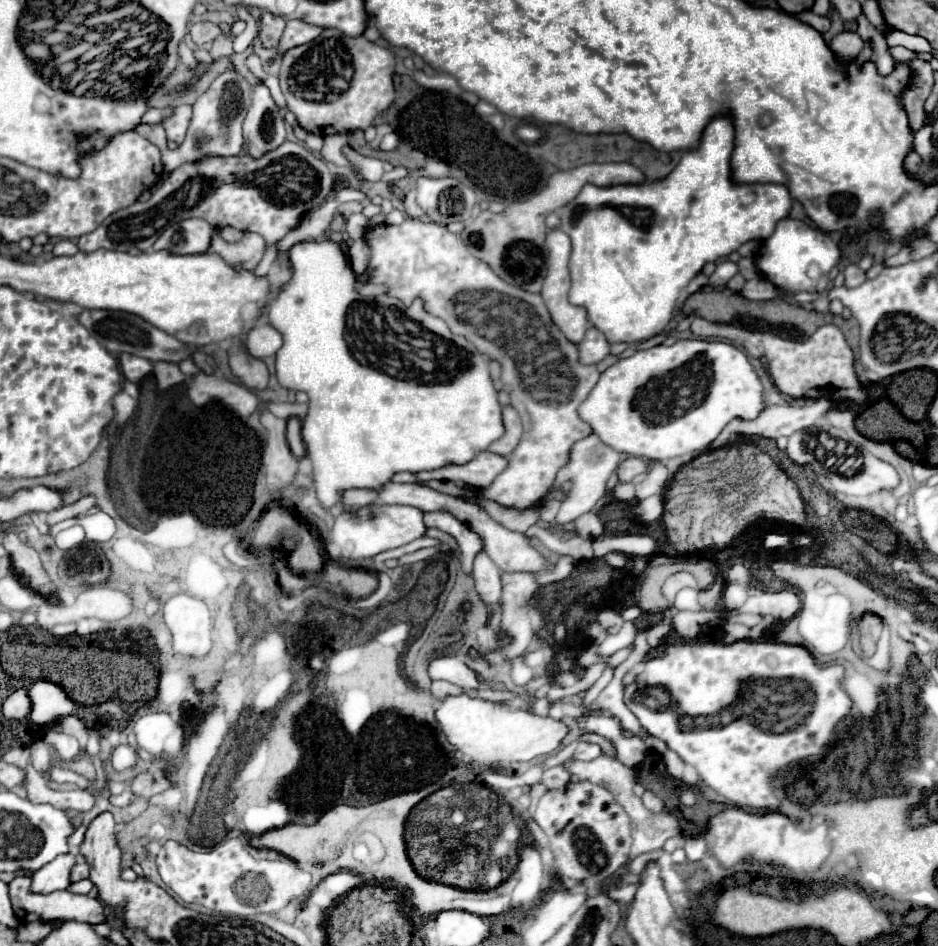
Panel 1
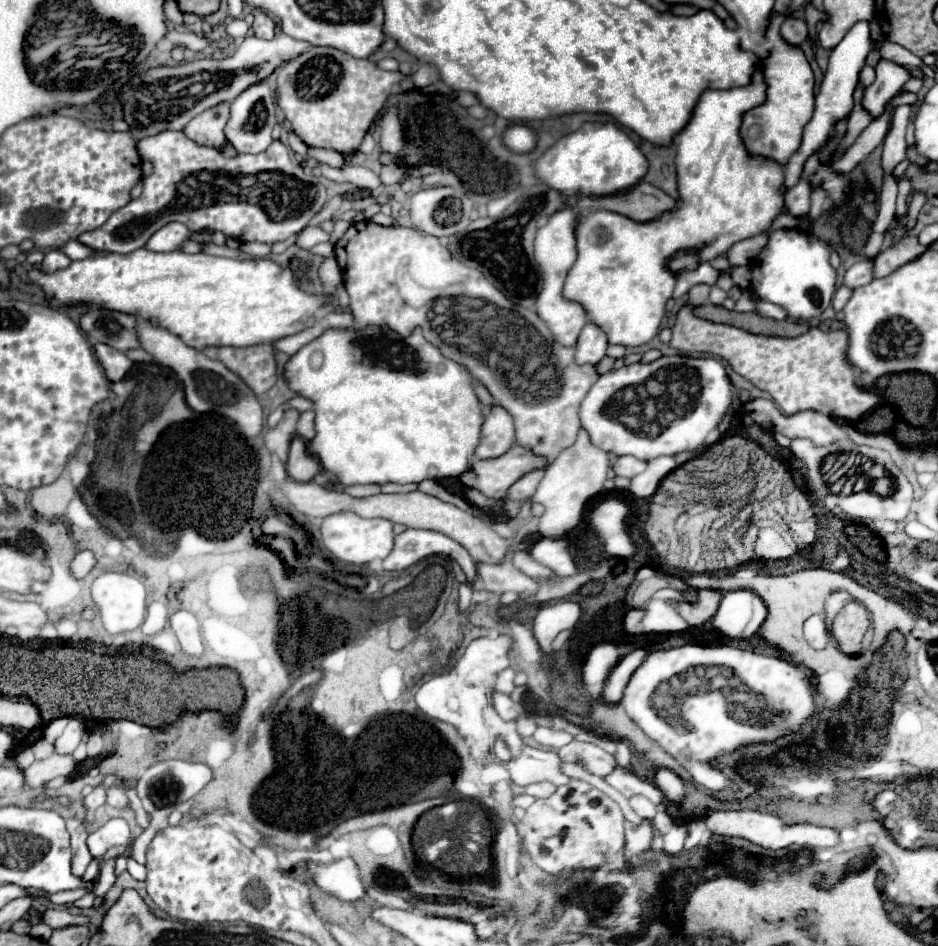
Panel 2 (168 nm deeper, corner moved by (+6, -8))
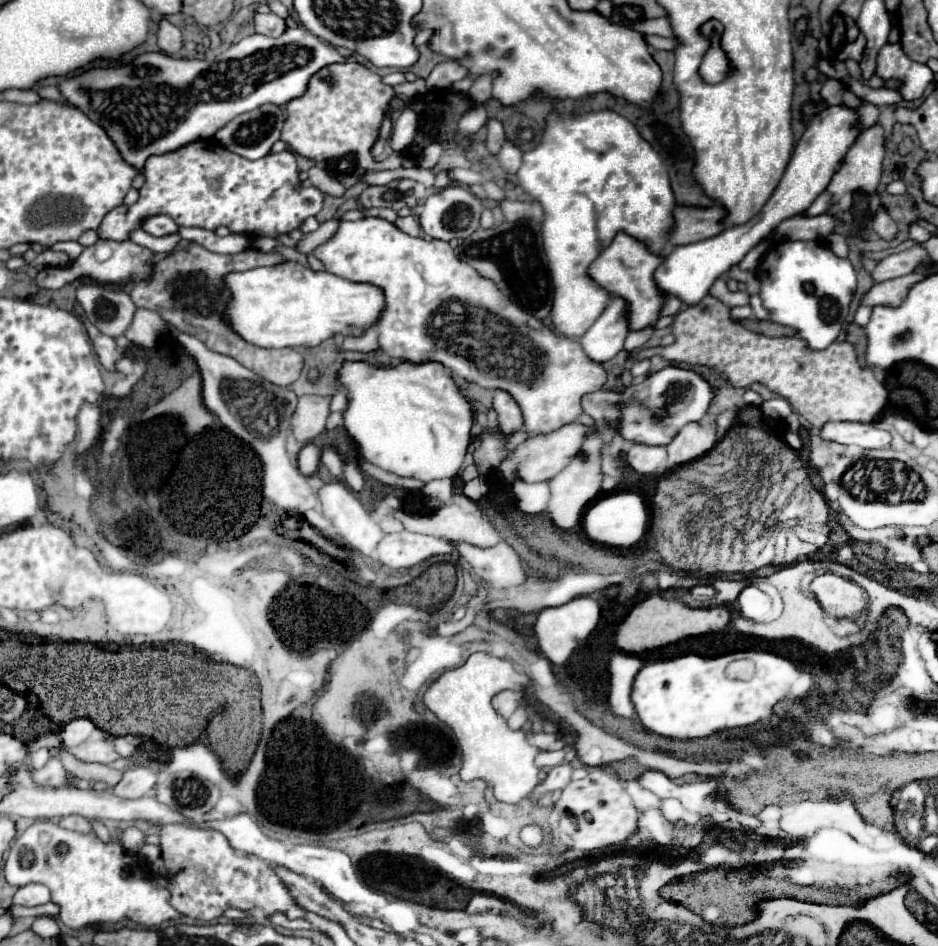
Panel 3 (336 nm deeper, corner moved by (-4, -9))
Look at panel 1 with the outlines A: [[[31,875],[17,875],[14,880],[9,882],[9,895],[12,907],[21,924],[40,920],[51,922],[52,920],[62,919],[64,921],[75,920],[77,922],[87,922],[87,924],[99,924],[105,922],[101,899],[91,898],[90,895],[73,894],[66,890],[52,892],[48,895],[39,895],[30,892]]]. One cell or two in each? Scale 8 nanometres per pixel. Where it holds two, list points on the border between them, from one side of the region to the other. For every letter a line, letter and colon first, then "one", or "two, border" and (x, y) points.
A: one

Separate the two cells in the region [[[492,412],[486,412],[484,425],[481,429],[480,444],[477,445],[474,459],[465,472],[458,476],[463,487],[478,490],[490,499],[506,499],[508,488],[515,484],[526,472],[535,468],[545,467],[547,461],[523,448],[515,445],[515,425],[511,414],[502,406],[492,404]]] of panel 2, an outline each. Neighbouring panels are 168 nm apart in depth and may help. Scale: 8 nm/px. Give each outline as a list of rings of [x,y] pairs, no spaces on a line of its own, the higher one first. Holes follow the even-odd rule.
[[[492,404],[490,408],[492,412],[486,412],[480,444],[474,453],[477,460],[502,456],[515,445],[515,425],[511,414],[499,405]]]
[[[512,445],[508,452],[492,459],[473,459],[465,472],[458,476],[463,487],[478,490],[490,499],[506,499],[508,488],[526,472],[545,467],[547,461],[523,448]]]

